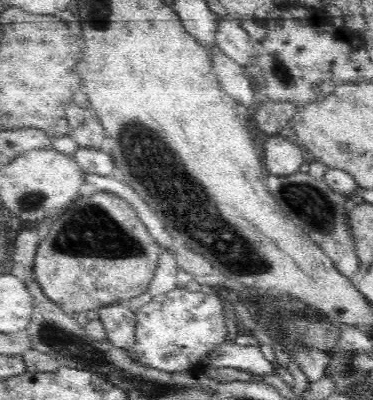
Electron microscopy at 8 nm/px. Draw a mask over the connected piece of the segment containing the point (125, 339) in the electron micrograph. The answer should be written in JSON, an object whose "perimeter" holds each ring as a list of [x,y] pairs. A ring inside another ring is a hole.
{"perimeter":[[[125,303],[107,304],[97,308],[99,319],[107,331],[107,338],[117,348],[133,348],[135,344],[135,313],[130,311]]]}

